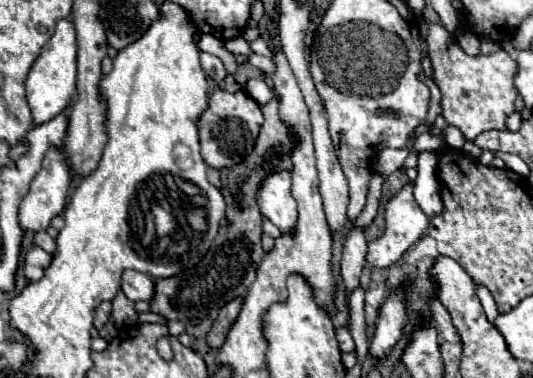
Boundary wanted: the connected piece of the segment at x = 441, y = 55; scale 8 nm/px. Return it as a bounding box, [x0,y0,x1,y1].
[426,25,516,139]

